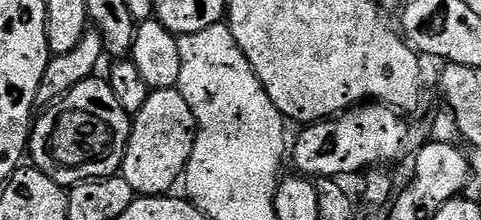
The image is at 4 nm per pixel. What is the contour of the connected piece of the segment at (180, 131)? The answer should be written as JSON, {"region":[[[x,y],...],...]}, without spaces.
{"region":[[[159,88],[150,91],[143,110],[132,117],[129,145],[119,175],[131,186],[138,197],[163,196],[174,191],[184,177],[185,167],[193,153],[197,137],[197,123],[187,106],[187,98],[176,88]]]}

